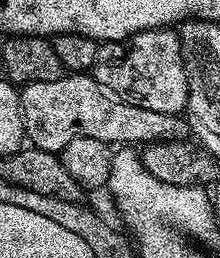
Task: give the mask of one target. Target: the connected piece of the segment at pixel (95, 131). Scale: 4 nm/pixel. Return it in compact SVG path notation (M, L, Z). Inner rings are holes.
M88 72L69 73L49 82L23 83L20 107L27 141L35 149L51 154L59 154L70 140L79 138L93 138L109 144L147 144L183 139L186 134L186 122L181 115L138 108L138 104L130 104L110 92L110 88L98 84Z

